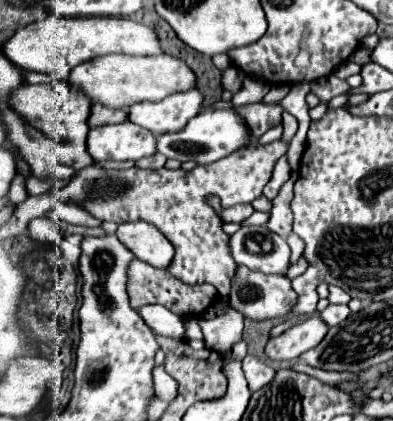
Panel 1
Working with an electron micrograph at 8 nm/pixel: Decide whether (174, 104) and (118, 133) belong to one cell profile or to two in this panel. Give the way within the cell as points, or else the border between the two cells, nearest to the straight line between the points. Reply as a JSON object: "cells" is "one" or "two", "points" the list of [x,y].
{"cells":"two","points":[[127,121],[137,124],[138,126],[142,126],[142,128],[147,128],[150,132],[152,132],[152,134],[154,134],[154,136],[157,137]]}

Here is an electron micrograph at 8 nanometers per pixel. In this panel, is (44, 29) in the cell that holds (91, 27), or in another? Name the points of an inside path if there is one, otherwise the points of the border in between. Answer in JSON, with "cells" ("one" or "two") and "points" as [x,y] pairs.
{"cells":"one","points":[[58,40]]}

